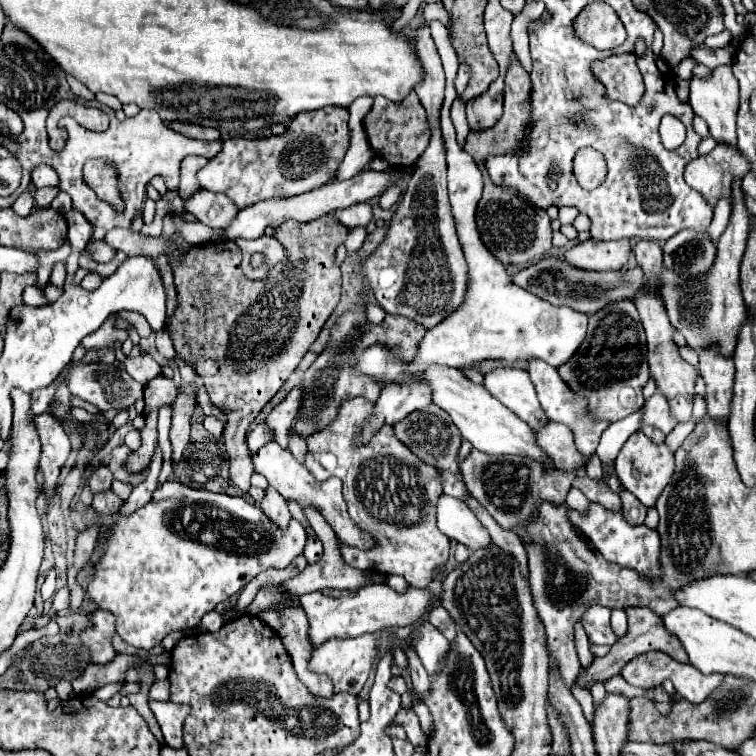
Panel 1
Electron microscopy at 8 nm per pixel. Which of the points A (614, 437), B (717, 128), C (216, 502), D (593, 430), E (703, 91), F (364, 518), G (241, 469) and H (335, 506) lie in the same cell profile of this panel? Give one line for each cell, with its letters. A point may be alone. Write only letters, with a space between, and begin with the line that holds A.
A
B E
C
D
F
G
H

